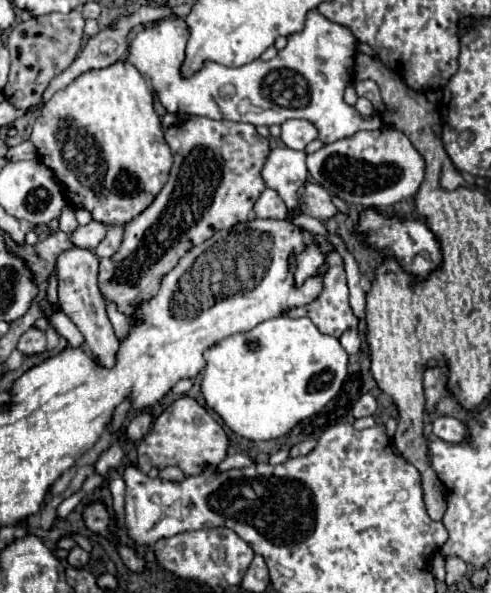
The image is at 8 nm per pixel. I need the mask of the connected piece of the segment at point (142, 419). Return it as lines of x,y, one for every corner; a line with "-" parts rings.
145,410
143,414
135,414
127,426
127,440
141,440
153,424
153,414

